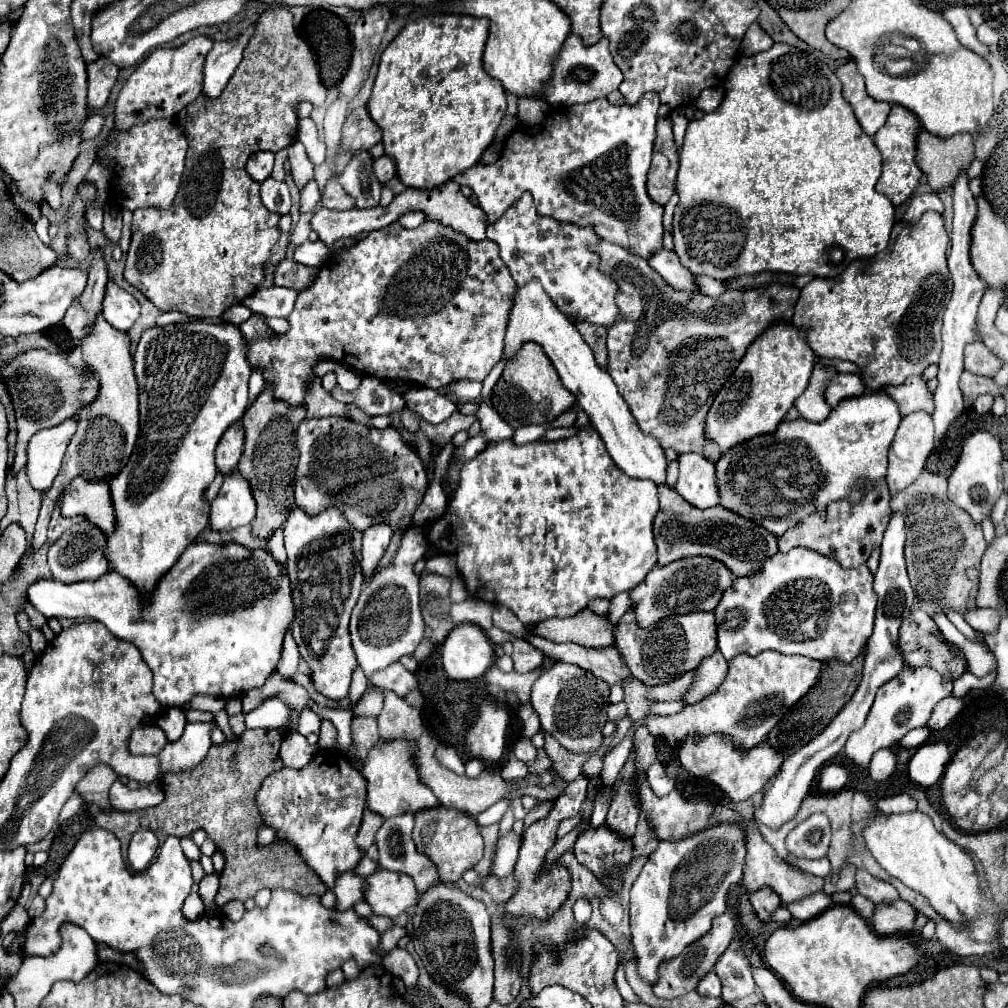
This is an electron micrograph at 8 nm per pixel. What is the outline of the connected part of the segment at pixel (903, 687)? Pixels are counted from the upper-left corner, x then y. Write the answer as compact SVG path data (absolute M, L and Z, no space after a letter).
M923 665L923 667L903 667L901 673L887 681L879 691L877 691L877 697L875 697L875 703L867 715L867 721L865 725L855 731L847 743L845 743L845 755L857 763L859 767L867 769L869 767L869 761L871 761L871 755L877 751L877 749L883 749L883 747L893 747L895 743L899 743L899 739L915 729L915 727L923 727L929 717L931 717L931 711L933 707L951 695L951 689L953 689L953 681L951 681L951 675L943 675L943 673L937 673L935 669Z

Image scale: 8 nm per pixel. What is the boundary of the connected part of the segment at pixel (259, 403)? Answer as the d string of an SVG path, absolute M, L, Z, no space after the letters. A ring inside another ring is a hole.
M265 389L257 401L243 415L245 429L245 449L239 459L237 471L247 477L251 485L251 493L257 503L257 517L251 523L253 537L269 539L275 529L283 527L287 519L287 509L295 505L293 487L295 487L295 469L299 461L299 453L295 447L295 431L297 425L305 419L305 407L291 407L285 401L271 399L271 391Z

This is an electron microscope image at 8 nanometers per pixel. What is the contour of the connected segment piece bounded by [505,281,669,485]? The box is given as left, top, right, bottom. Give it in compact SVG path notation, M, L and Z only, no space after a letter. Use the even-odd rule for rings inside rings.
M527 281L527 285L517 287L517 291L515 291L513 307L509 313L509 323L507 323L505 361L511 361L513 355L519 351L519 347L527 341L535 341L543 347L543 351L555 365L555 369L561 377L561 383L575 395L579 409L583 409L589 415L591 425L601 435L601 439L603 439L611 459L617 463L617 467L623 473L627 473L629 477L651 479L655 485L667 485L669 461L665 457L663 447L659 445L659 441L655 441L655 437L643 433L637 427L637 423L635 423L627 403L619 395L617 385L613 383L611 375L597 365L591 347L583 341L583 337L579 335L575 325L571 321L567 321L567 317L563 313L559 313L557 305L551 301L551 297L547 297L547 293L543 293L543 287L539 285L539 281Z

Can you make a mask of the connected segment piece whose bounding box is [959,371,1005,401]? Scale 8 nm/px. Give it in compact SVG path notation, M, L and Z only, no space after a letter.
M963 371L963 377L959 379L959 389L961 389L963 397L971 399L971 401L975 401L983 393L991 393L993 397L1005 395L1005 387L997 387L991 379L985 379L975 373L967 373L967 371Z

